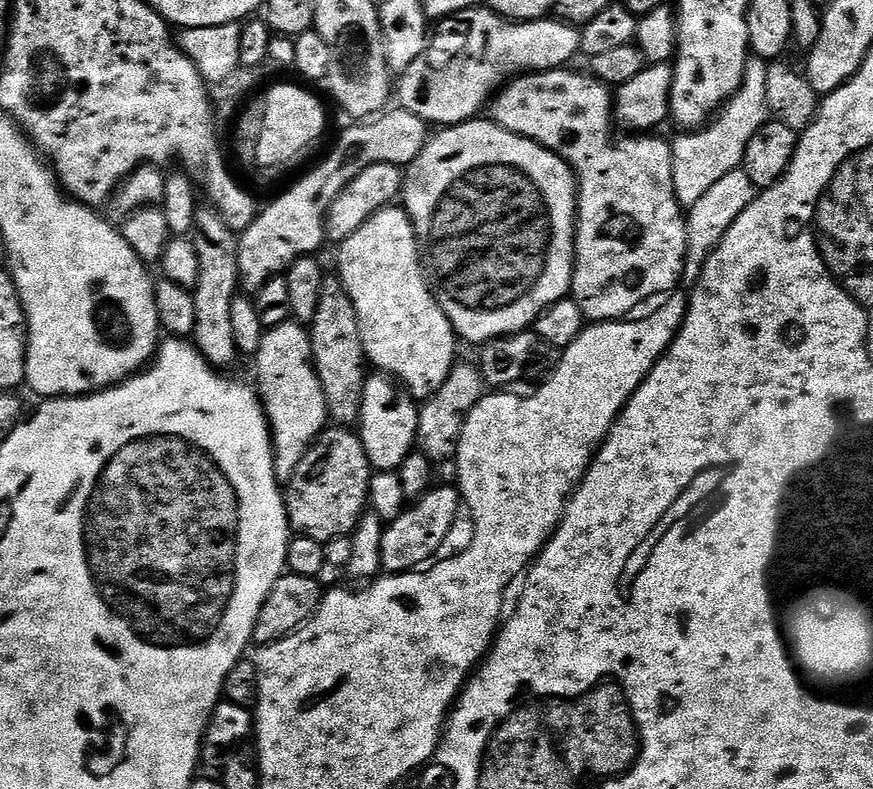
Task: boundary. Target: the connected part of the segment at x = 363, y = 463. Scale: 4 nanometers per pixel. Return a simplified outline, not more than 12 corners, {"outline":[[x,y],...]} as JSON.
{"outline":[[329,426],[287,489],[291,527],[351,537],[374,469],[351,427]]}

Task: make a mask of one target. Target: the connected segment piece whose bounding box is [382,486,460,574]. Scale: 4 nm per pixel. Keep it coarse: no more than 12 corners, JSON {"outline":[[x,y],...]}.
{"outline":[[454,486],[433,487],[385,527],[384,568],[415,571],[452,516]]}

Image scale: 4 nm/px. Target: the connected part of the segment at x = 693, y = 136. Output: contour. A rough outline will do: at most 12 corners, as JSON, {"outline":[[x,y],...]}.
{"outline":[[749,59],[707,126],[671,137],[674,192],[694,207],[743,165],[770,113],[769,61]]}

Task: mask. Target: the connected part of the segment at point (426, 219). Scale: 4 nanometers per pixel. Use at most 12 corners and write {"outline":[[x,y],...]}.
{"outline":[[488,118],[407,165],[402,204],[461,341],[572,290],[578,181]]}

